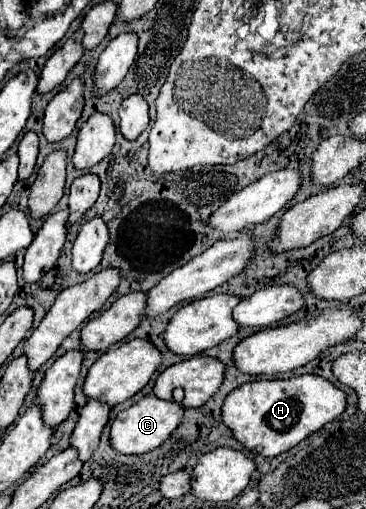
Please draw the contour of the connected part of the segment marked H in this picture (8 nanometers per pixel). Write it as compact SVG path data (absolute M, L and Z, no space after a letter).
M303 374L287 380L255 380L235 388L223 404L223 424L233 432L245 450L261 456L277 456L309 434L317 432L323 424L335 420L345 410L345 392L321 376Z

